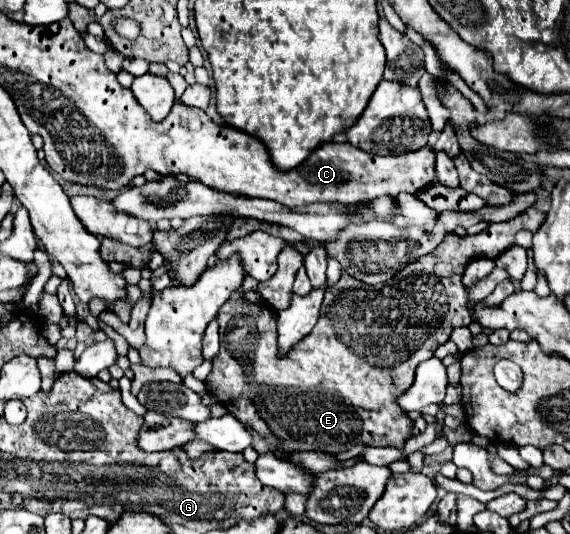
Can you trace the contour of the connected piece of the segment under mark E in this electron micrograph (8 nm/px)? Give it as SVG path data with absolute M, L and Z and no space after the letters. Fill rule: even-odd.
M529 208L525 214L509 222L491 224L489 230L483 230L477 236L461 238L457 234L449 234L429 256L421 256L419 260L397 272L395 280L379 286L369 286L349 274L343 274L335 286L327 288L321 316L313 332L303 338L301 344L297 344L285 358L277 358L277 318L273 308L269 308L267 304L243 302L241 290L237 290L231 300L219 310L217 318L221 326L221 350L213 358L213 370L207 376L205 384L221 404L247 394L257 406L261 418L269 422L273 434L291 450L339 454L347 452L355 444L403 448L413 434L413 420L405 410L399 408L397 398L411 388L417 364L431 358L435 354L435 348L449 340L453 328L469 326L473 322L473 316L469 314L467 292L461 284L465 266L471 262L471 258L489 256L491 260L495 260L495 256L501 256L501 252L505 252L509 244L515 244L515 234L519 230L525 228L535 234L543 222L545 210Z

